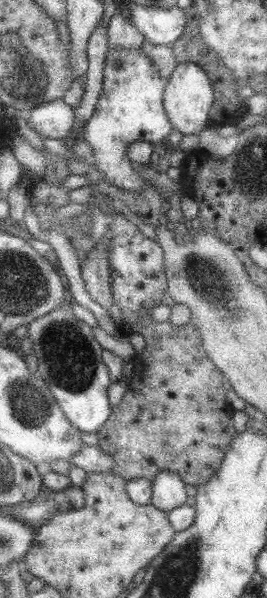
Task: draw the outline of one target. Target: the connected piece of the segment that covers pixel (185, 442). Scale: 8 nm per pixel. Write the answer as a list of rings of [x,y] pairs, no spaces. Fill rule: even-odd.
[[[142,320],[142,322],[138,324],[136,331],[144,336],[146,346],[142,352],[133,359],[135,367],[129,379],[129,388],[128,391],[126,391],[126,395],[124,395],[123,401],[114,407],[113,416],[110,417],[109,421],[106,421],[105,428],[98,433],[102,449],[106,451],[106,454],[114,457],[114,468],[111,474],[124,478],[128,483],[129,480],[133,478],[145,478],[153,481],[160,473],[168,470],[178,473],[178,476],[186,484],[198,487],[200,484],[207,483],[214,476],[214,473],[218,471],[224,460],[224,456],[226,456],[228,449],[231,447],[231,442],[239,435],[233,427],[234,411],[225,399],[227,390],[224,388],[223,381],[226,379],[223,373],[214,365],[214,362],[207,356],[200,332],[191,323],[176,326],[168,321],[160,323],[160,321]]]

